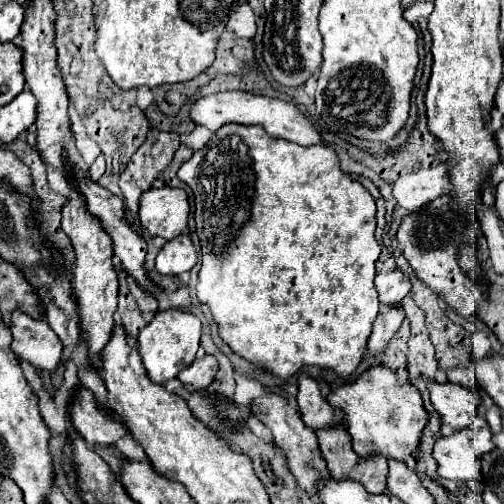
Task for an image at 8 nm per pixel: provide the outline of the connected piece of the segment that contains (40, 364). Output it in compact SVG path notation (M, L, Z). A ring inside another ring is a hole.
M14 310L10 330L14 336L12 352L18 360L26 360L34 368L48 372L58 366L64 346L46 320L36 320L20 310Z

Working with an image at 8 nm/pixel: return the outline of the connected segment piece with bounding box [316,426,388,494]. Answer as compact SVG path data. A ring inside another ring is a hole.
M340 426L326 428L316 436L334 480L356 480L372 494L388 492L388 460L384 460L384 456L376 456L372 460L356 456L348 432Z

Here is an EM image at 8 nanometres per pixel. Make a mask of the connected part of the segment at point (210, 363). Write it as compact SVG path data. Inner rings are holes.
M200 356L188 368L178 374L182 384L190 384L194 390L206 390L218 372L218 360L214 356Z

